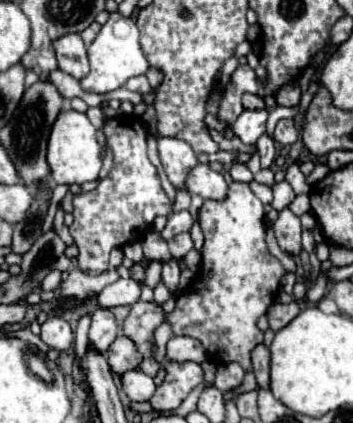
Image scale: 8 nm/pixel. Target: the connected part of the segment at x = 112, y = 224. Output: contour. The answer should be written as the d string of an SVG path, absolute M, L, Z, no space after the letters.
M115 116L103 126L107 144L113 152L113 168L97 188L73 196L75 222L69 226L73 242L79 248L77 266L89 276L109 270L109 252L131 242L143 242L155 216L167 216L171 202L161 186L157 168L147 158L147 132L135 116Z

